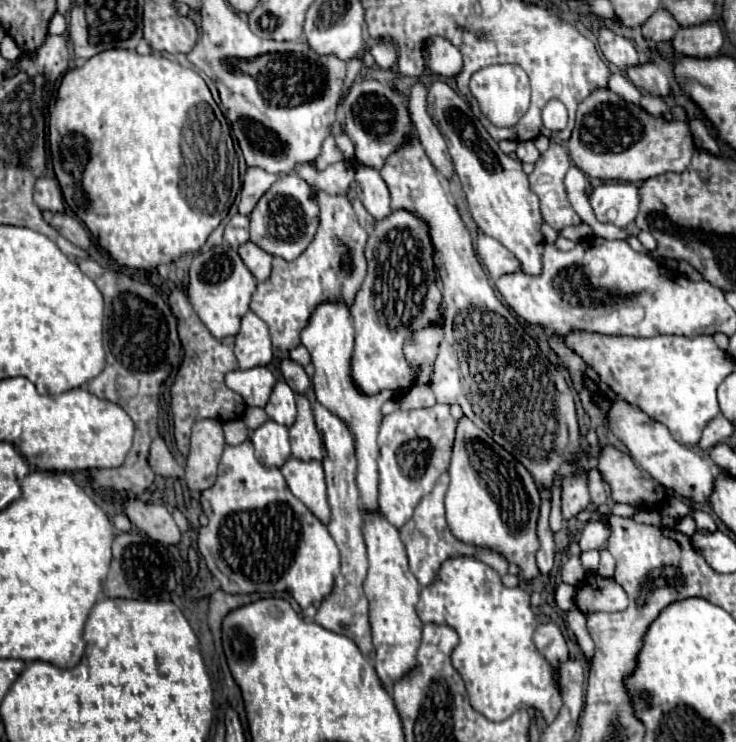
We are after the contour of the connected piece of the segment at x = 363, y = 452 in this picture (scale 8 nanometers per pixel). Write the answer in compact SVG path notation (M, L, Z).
M342 299L324 301L324 303L316 305L316 309L310 315L308 325L300 333L300 341L308 349L308 353L312 357L312 365L316 367L316 373L312 379L316 399L324 407L334 411L340 419L344 419L356 437L356 457L358 457L356 483L358 483L362 503L364 503L362 509L378 509L378 501L376 501L378 499L378 469L376 469L378 443L376 443L376 435L378 435L378 427L382 421L380 407L384 405L384 401L392 399L394 393L384 391L382 395L366 397L354 387L354 383L350 383L350 355L352 355L352 345L354 345L354 325L352 325L350 309Z

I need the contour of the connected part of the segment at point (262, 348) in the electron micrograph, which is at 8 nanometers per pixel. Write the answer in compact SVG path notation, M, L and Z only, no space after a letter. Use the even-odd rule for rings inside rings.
M248 311L242 317L242 325L236 335L234 353L240 369L268 365L272 361L274 351L270 341L270 329L254 311Z

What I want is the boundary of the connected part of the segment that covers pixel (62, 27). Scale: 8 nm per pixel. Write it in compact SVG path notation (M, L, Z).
M56 13L56 15L52 17L52 21L50 21L48 33L52 33L52 35L62 35L64 31L66 31L66 19L64 19L62 13Z

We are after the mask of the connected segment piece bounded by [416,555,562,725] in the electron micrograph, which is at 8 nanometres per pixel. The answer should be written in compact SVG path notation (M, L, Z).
M460 555L460 557L446 559L438 569L436 579L428 587L422 587L416 613L422 623L448 625L458 633L460 643L452 651L450 659L454 669L462 675L466 683L466 691L472 707L478 713L482 713L486 719L504 721L518 709L528 709L528 707L536 709L546 725L550 725L558 717L562 709L562 695L556 683L554 667L532 641L532 633L538 629L540 619L530 605L530 593L526 589L506 587L500 575L492 567L488 567L476 557Z

